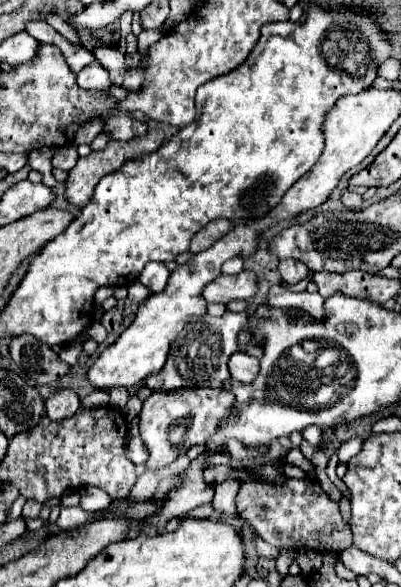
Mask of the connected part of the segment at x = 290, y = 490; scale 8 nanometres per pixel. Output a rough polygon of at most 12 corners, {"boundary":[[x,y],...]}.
{"boundary":[[312,478],[246,482],[236,510],[278,548],[342,552],[352,532]]}

